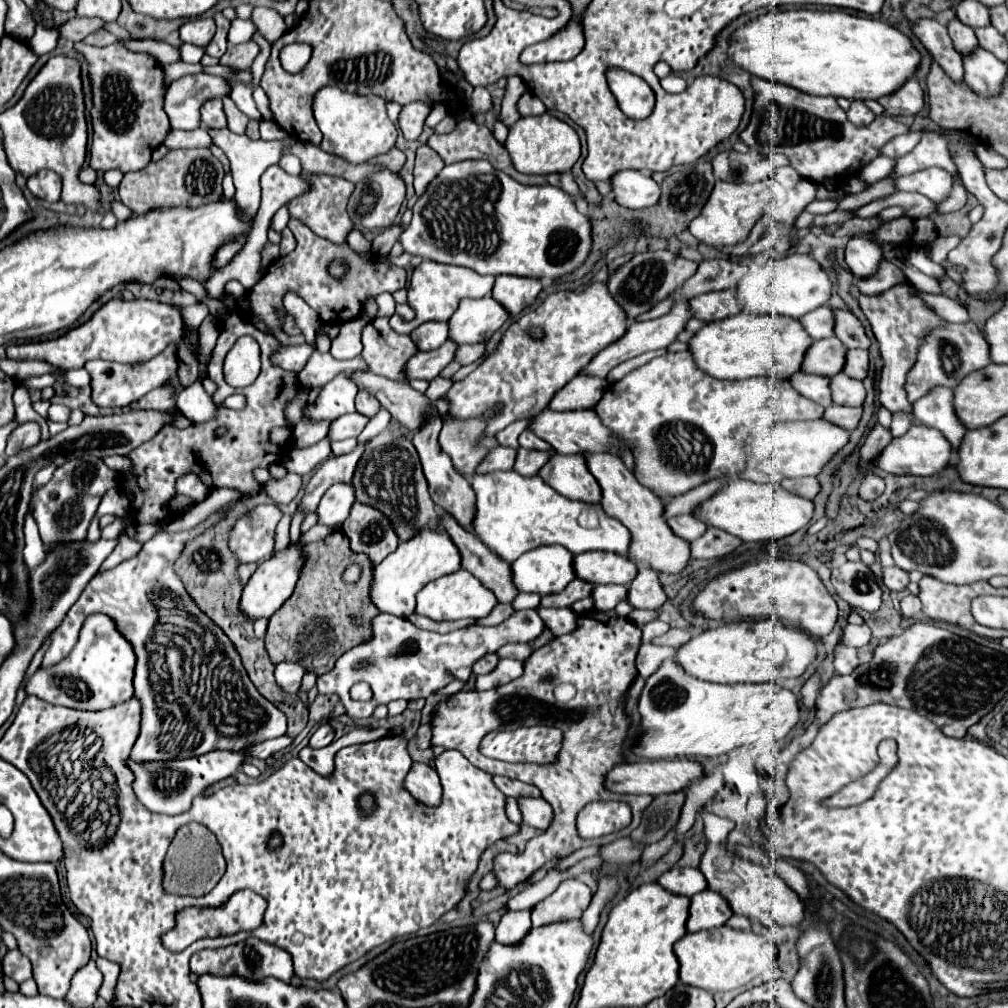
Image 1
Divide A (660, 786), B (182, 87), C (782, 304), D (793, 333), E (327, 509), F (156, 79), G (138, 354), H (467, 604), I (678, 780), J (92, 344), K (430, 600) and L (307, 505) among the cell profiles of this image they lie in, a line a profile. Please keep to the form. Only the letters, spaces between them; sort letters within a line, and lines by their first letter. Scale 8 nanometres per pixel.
A I
B
C
D
E
F
G J
H K
L

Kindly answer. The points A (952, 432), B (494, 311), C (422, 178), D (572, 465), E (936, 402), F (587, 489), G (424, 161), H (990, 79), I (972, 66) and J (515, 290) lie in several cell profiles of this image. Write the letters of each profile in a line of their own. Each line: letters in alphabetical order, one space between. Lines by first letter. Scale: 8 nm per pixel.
A E
B
C G
D F
H I
J

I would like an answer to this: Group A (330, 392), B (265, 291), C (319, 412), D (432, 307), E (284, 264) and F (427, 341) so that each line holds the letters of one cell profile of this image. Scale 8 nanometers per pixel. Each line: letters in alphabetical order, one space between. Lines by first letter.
A C
B E
D
F

